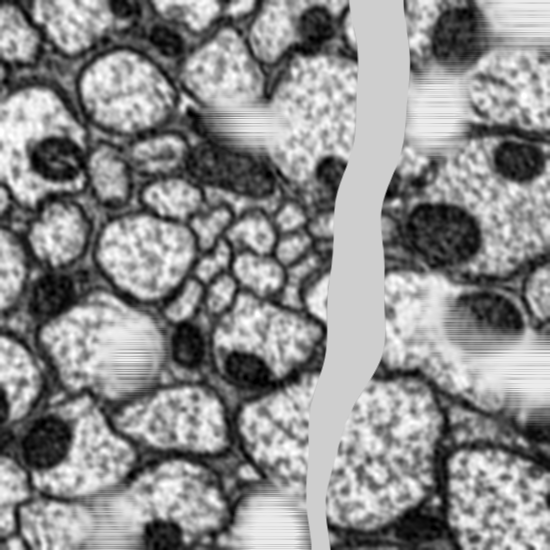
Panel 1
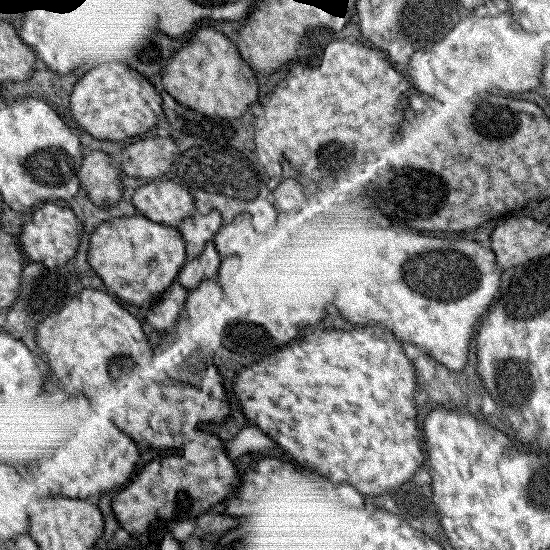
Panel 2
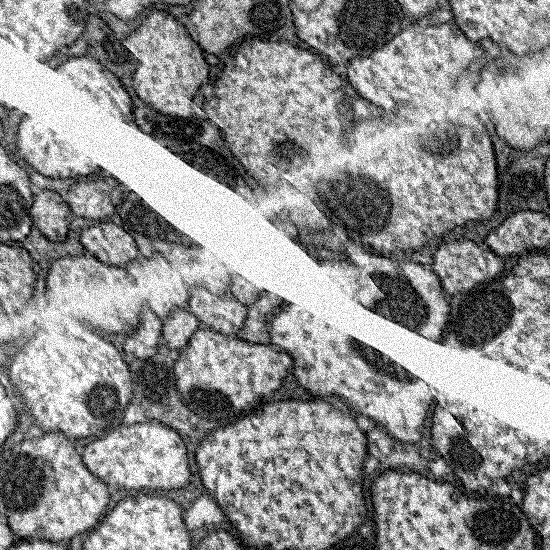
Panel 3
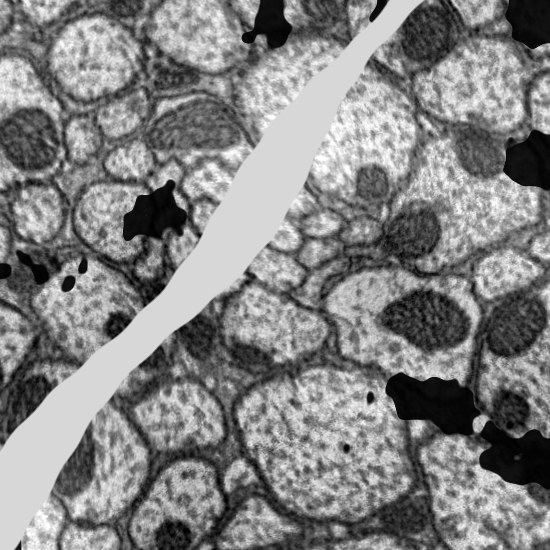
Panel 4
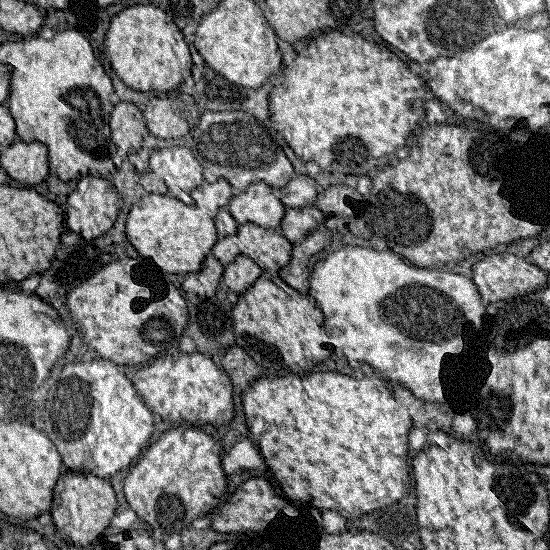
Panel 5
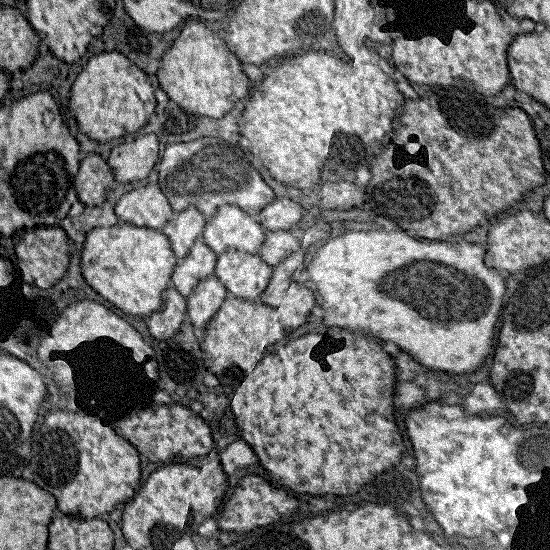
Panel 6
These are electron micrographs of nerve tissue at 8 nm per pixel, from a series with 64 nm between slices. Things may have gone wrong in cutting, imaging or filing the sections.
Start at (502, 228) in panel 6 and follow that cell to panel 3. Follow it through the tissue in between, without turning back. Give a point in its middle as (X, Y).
(461, 264)

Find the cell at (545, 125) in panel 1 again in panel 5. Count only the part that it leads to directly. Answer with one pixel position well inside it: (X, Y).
(515, 76)

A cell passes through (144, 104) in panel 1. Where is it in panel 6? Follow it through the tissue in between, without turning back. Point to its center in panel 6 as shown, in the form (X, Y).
(110, 97)

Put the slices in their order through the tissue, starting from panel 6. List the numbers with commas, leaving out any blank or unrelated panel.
6, 4, 5, 3, 2, 1

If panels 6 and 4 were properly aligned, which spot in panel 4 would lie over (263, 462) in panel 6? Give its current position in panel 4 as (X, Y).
(265, 484)

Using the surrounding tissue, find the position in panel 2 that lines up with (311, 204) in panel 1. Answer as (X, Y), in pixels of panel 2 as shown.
(309, 182)

